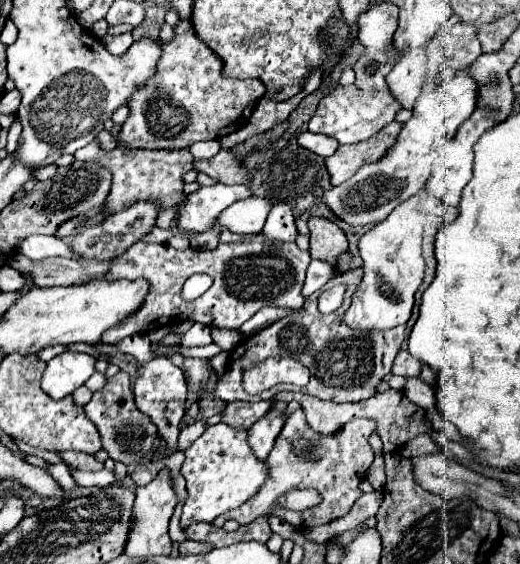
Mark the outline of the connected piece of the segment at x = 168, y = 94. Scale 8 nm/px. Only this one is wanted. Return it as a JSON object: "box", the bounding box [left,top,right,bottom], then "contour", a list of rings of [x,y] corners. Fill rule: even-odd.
{"box":[120,19,264,149],"contour":[[[180,19],[174,25],[174,37],[170,41],[158,43],[162,55],[156,63],[154,77],[140,83],[128,99],[130,117],[120,131],[120,141],[124,145],[140,149],[182,149],[198,141],[222,139],[248,123],[258,99],[264,95],[264,85],[260,81],[228,81],[222,77],[220,57],[196,37],[188,19]],[[162,103],[172,107],[170,113],[160,109]]]}

